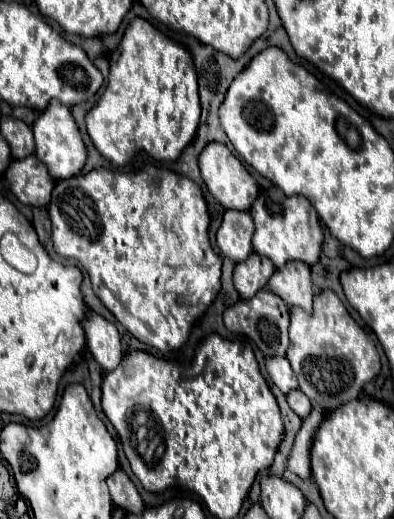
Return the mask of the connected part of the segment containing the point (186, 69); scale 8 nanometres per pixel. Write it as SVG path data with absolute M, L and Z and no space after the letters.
M133 18L123 34L121 44L117 46L117 54L109 56L107 88L101 94L99 102L85 114L87 132L99 154L115 166L125 166L139 150L161 162L177 160L183 148L193 140L199 116L201 104L197 94L197 76L187 50L177 42L167 40L145 18Z

